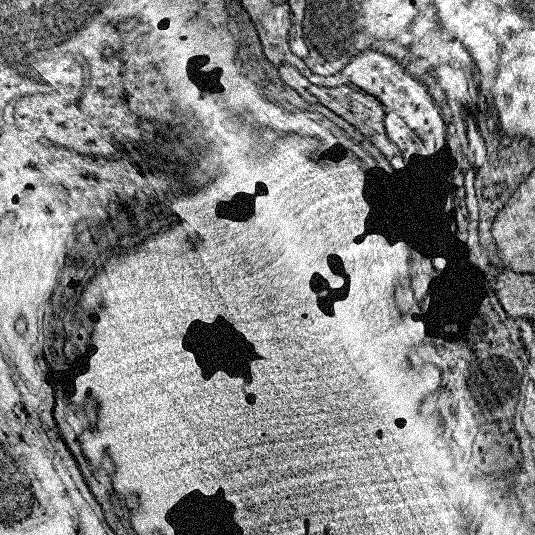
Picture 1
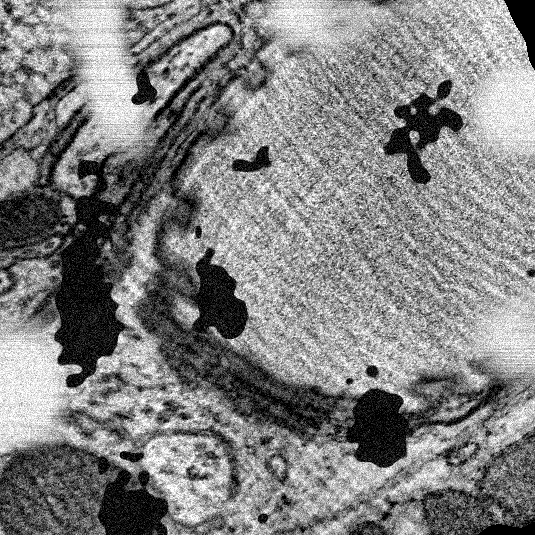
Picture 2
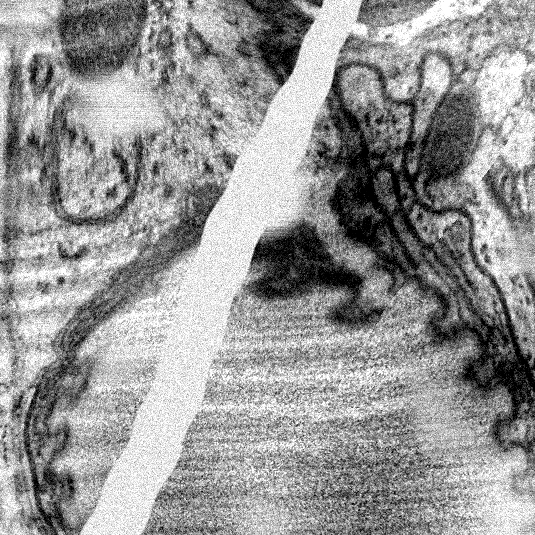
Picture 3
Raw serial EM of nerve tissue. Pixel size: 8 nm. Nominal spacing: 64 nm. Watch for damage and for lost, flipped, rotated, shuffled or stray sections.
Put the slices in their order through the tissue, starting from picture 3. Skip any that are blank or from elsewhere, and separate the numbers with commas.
3, 2, 1

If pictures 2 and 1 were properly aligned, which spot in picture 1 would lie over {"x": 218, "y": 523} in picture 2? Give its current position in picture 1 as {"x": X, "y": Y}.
{"x": 14, "y": 122}

